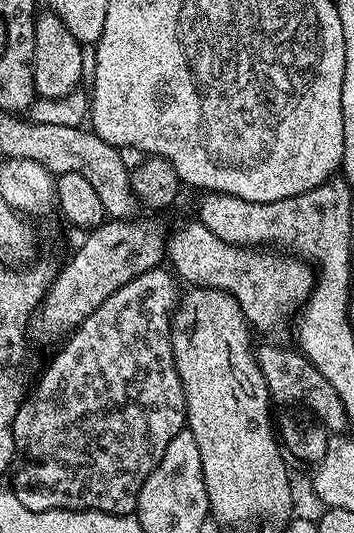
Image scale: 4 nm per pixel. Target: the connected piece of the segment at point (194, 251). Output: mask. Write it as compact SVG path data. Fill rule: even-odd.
M191 221L183 231L176 232L168 239L168 263L170 259L171 265L169 264L169 266L172 268L173 274L179 280L184 279L188 285L215 287L218 291L227 291L238 302L247 324L255 332L280 330L289 315L297 316L299 314L300 308L310 298L310 292L313 291L316 282L315 272L309 262L298 257L289 259L286 255L269 255L266 251L269 250L255 249L250 245L224 241L220 237L216 237L216 233L212 233L212 229L208 229L197 221Z

